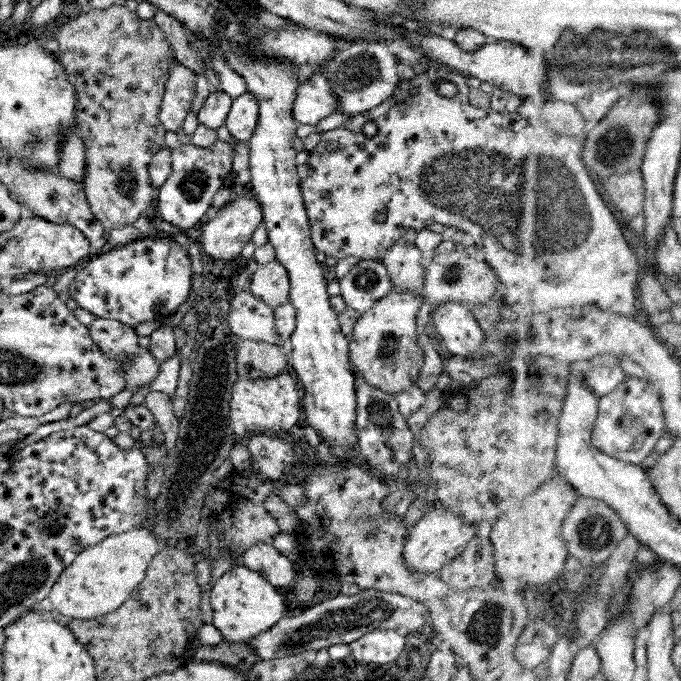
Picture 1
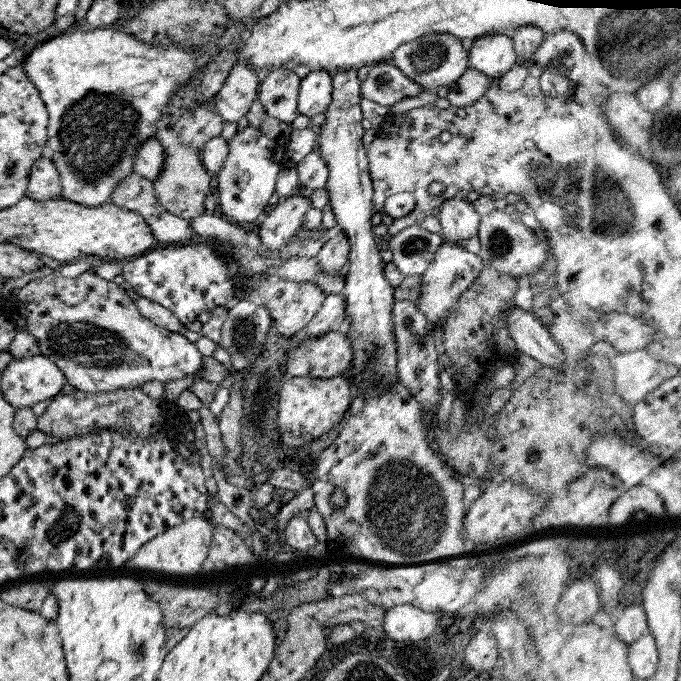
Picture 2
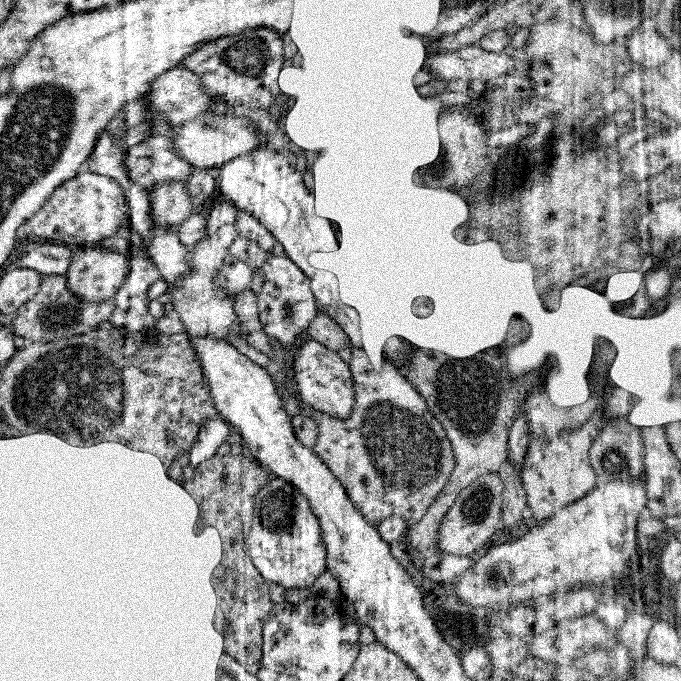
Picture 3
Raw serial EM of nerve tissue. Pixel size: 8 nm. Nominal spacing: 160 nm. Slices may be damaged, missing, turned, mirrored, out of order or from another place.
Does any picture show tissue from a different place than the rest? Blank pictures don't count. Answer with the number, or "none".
none

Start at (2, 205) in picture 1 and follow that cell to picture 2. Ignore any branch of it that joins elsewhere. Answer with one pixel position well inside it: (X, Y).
(44, 185)

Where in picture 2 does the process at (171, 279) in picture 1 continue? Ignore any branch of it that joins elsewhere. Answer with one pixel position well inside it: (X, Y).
(184, 280)

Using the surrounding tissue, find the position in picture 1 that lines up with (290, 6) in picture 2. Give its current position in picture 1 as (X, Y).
(222, 29)

